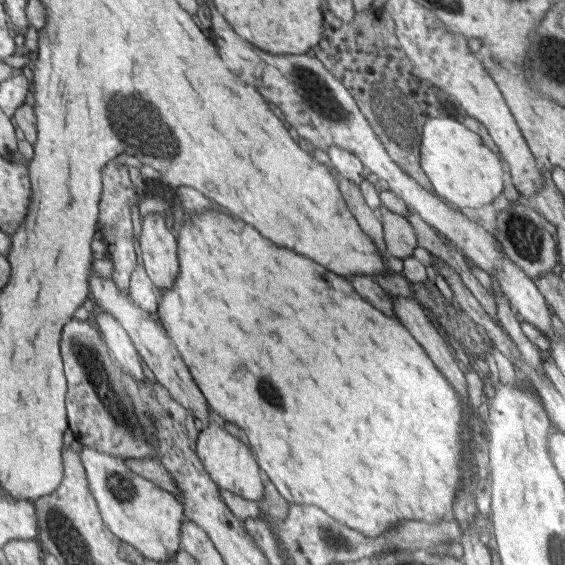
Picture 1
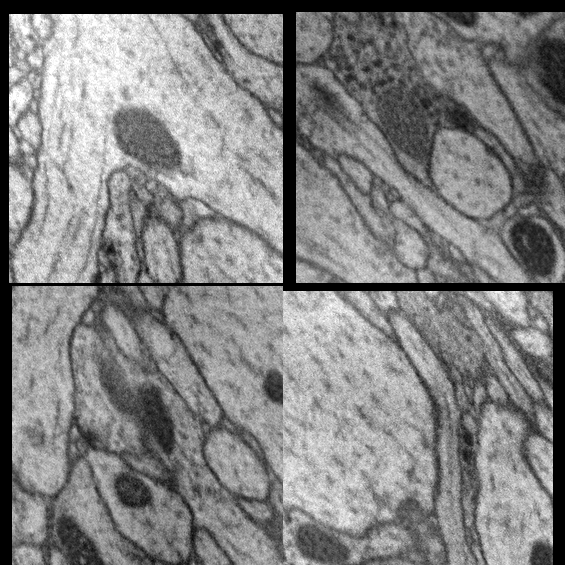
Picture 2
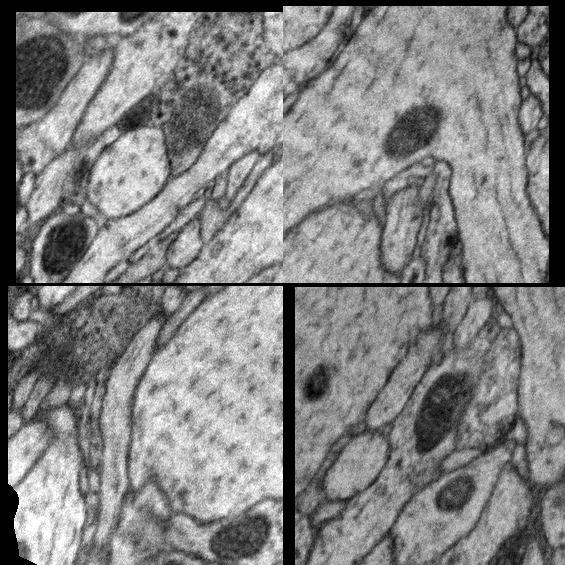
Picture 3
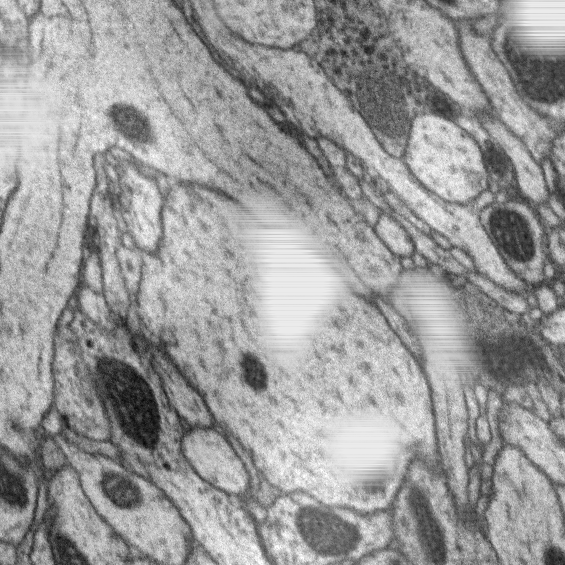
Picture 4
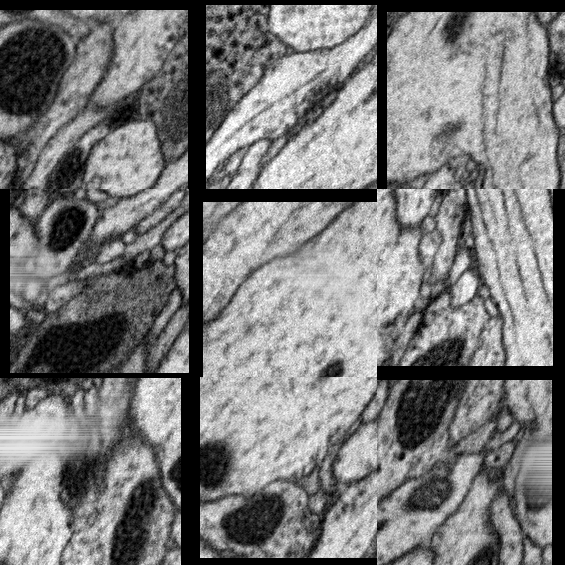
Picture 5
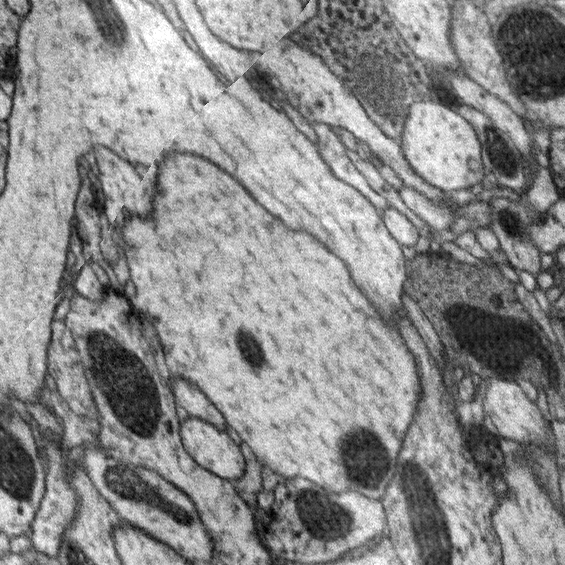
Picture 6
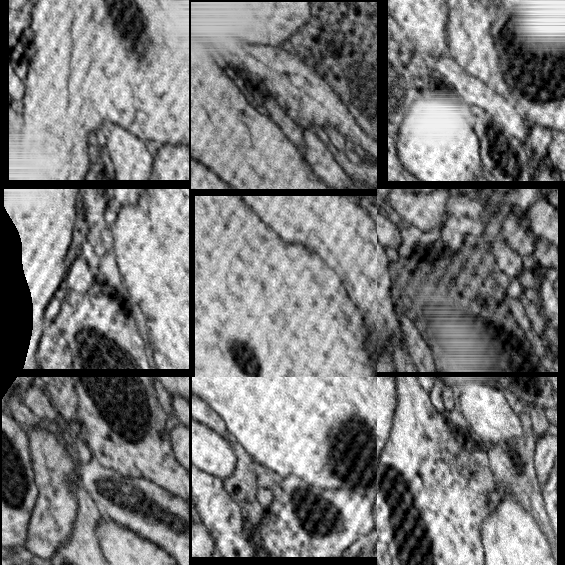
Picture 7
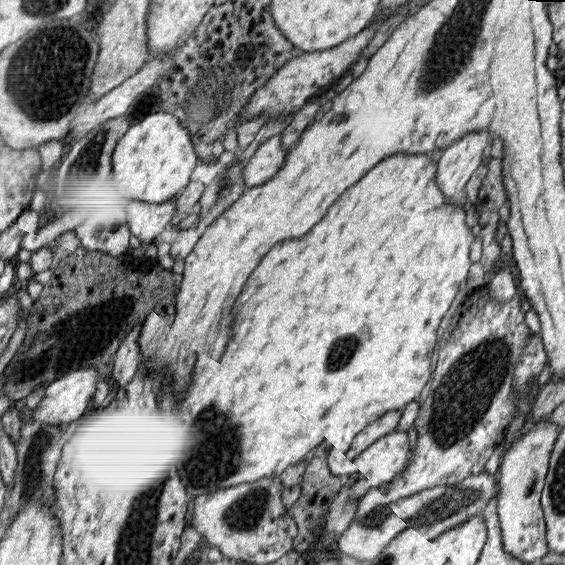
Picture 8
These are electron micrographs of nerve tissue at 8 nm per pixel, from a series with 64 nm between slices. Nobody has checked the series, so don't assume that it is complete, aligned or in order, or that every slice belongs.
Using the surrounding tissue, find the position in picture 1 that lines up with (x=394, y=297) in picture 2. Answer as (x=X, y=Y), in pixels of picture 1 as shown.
(x=407, y=289)

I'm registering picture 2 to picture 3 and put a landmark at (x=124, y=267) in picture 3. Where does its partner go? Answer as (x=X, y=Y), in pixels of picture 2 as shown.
(x=469, y=267)

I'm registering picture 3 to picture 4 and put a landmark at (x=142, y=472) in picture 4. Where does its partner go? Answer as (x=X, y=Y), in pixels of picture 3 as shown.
(x=434, y=476)

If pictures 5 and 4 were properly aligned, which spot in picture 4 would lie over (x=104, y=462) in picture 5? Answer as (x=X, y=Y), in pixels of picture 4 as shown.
(x=452, y=461)

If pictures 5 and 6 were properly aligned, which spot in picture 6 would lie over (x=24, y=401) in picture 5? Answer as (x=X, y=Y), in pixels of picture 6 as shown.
(x=539, y=391)

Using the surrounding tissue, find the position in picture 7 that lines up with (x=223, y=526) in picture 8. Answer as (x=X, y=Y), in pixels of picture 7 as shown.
(x=335, y=525)

